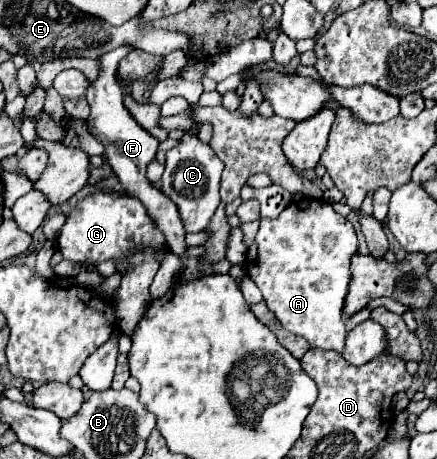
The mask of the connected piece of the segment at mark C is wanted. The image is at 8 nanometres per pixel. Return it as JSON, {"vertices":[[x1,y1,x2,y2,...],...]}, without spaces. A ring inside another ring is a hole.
{"vertices":[[184,136,180,146,168,150,166,154,166,170,160,180,162,192,178,206,186,232,202,232,208,226,208,220,216,212,220,204,220,176,224,162,216,158,212,148,200,142,196,136]]}

